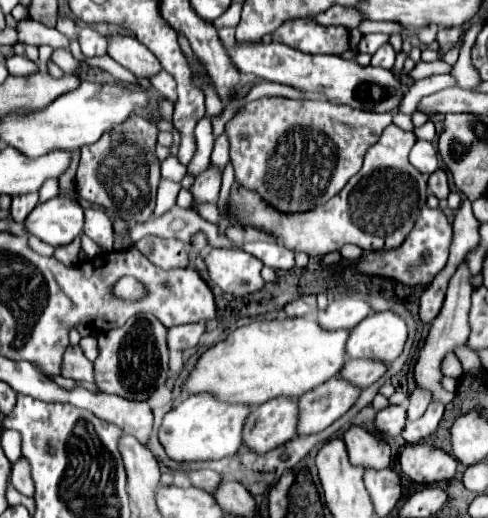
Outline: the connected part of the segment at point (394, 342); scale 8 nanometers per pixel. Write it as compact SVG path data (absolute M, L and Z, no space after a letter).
M382 311L368 315L352 329L350 339L346 343L346 351L352 359L372 357L384 363L392 363L396 357L400 357L406 339L406 321L394 311Z

